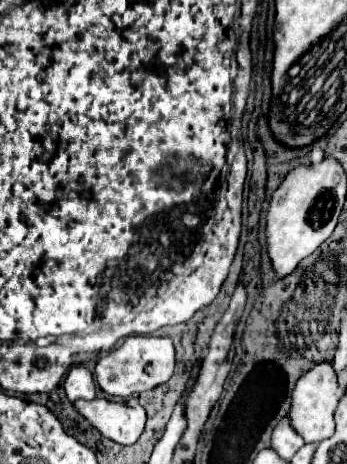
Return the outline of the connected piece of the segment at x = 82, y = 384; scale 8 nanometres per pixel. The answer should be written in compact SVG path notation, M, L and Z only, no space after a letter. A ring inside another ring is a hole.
M74 365L64 381L64 391L70 401L76 399L94 399L96 395L96 383L92 373L84 365Z

